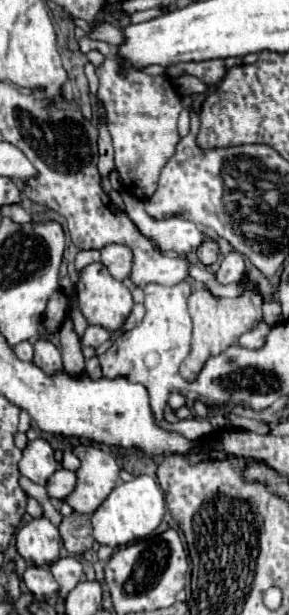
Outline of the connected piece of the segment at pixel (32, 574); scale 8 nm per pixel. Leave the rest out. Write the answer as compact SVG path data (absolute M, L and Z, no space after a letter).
M28 567L24 571L24 583L26 587L36 595L36 597L42 597L42 595L52 595L52 593L58 593L58 583L54 581L52 573L46 569L46 567Z

